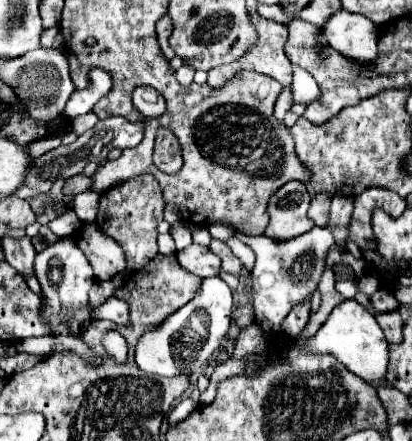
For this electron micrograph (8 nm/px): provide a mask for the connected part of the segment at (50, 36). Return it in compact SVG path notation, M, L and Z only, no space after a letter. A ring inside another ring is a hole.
M51 27L51 29L45 29L43 35L41 35L41 45L43 47L63 47L63 35L59 31L59 27Z

